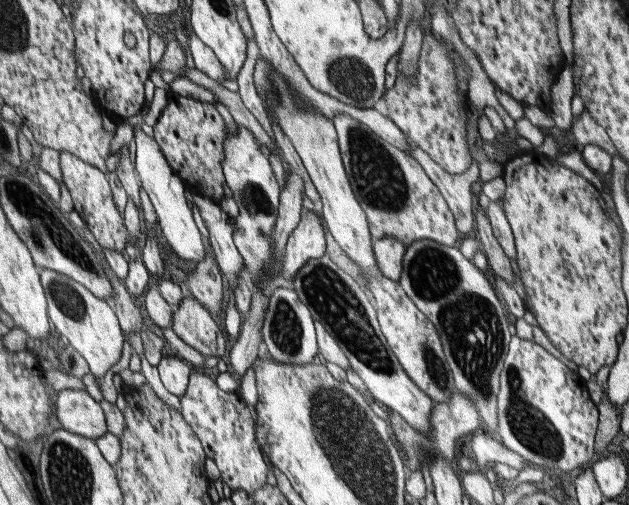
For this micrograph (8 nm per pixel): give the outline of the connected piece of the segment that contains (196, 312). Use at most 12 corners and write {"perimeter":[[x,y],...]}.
{"perimeter":[[182,298],[172,330],[204,358],[226,350],[218,324],[198,300]]}

